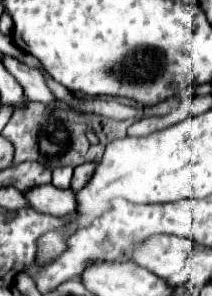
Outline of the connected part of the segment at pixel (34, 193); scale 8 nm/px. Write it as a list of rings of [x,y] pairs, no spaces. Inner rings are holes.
[[[53,184],[29,188],[23,196],[29,208],[49,216],[67,216],[67,214],[73,214],[77,208],[75,192],[53,188]]]

